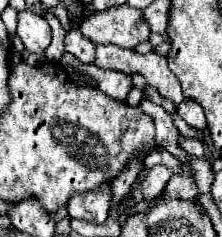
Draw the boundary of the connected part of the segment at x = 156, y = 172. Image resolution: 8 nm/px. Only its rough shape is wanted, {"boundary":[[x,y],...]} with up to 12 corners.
{"boundary":[[156,165],[142,181],[148,201],[164,191],[174,175],[166,165]]}

